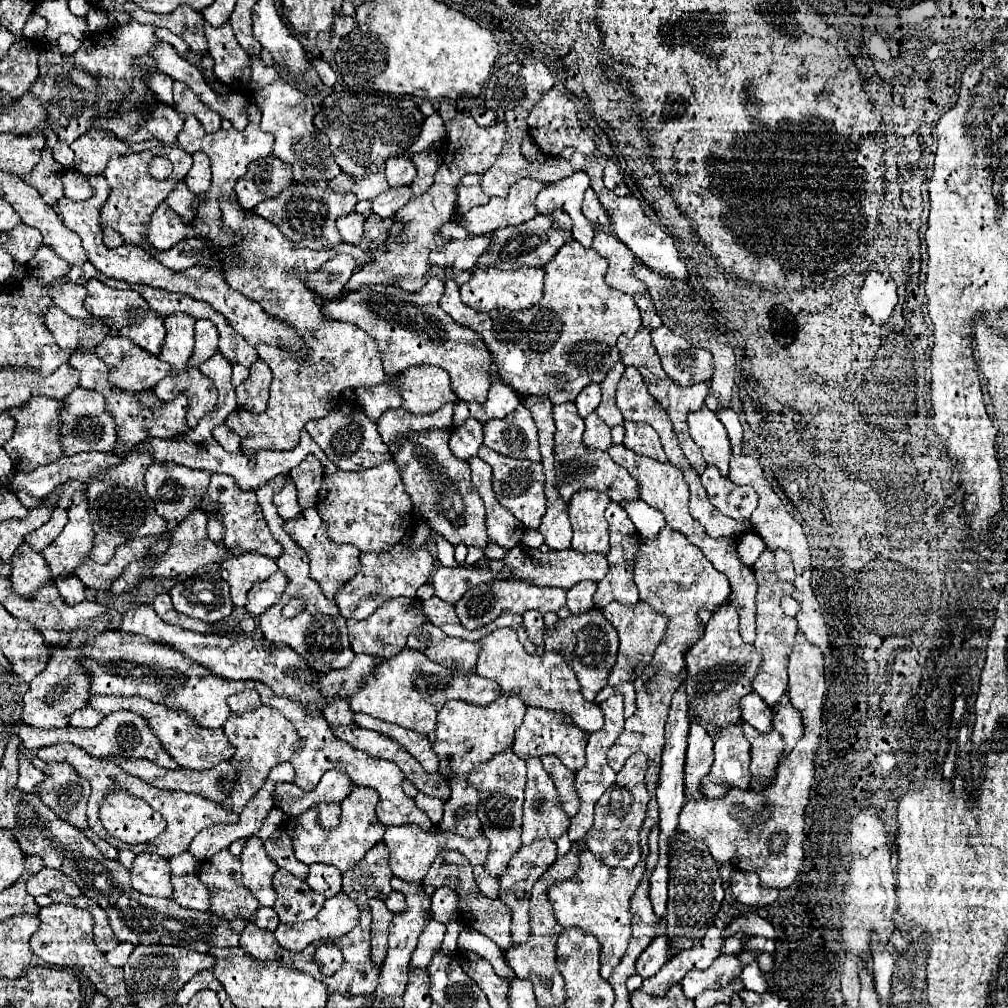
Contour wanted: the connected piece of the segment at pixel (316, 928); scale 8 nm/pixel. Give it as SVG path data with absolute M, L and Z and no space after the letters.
M341 891L327 899L323 909L305 923L281 923L275 929L277 943L287 951L303 951L309 943L331 941L349 933L359 921L357 905Z

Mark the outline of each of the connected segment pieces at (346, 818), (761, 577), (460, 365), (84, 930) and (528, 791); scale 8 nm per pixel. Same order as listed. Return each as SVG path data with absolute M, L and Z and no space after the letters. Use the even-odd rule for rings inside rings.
M355 787L355 791L343 801L347 803L347 811L341 813L341 823L335 829L323 829L317 821L317 811L311 807L299 817L291 817L284 826L285 831L293 839L295 855L299 861L313 865L313 863L327 863L337 867L341 873L357 865L363 855L379 841L383 841L385 825L379 823L375 805L379 803L379 793L371 787Z
M763 551L759 555L759 559L753 563L753 573L757 577L757 639L755 639L755 649L761 653L761 667L755 675L755 679L751 681L753 691L769 705L777 705L781 701L781 697L787 691L787 659L791 655L791 647L793 647L793 637L797 633L797 623L793 617L787 617L783 613L783 609L779 607L781 597L785 597L787 593L793 593L793 583L783 583L777 579L775 575L775 565L773 565L773 553L771 551Z
M431 277L415 293L387 285L363 287L363 291L345 295L345 299L341 301L327 301L323 313L337 321L349 321L375 337L383 355L383 367L387 377L393 377L413 365L439 365L449 373L451 387L461 401L483 403L491 385L491 353L475 331L455 323L439 307L443 289L445 283L439 277Z
M51 903L49 907L43 907L37 913L41 925L39 929L33 933L31 937L31 951L41 957L45 963L49 965L57 965L57 967L69 967L69 969L79 969L83 971L83 975L97 987L99 993L103 993L105 997L121 997L121 995L129 995L125 981L123 981L123 969L113 967L107 963L103 953L97 953L95 943L93 943L93 919L91 913L75 907L75 905L67 905L67 903Z
M539 757L527 759L527 787L525 787L525 809L523 809L523 845L531 845L537 839L559 839L571 825L571 817L563 811L559 791L551 777L541 765Z

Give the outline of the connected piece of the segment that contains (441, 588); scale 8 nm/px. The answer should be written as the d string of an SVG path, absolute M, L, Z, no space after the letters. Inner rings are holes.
M439 567L433 573L433 587L435 587L435 595L439 599L443 599L447 603L457 603L469 587L479 585L479 583L489 583L493 579L497 579L497 577L491 569Z

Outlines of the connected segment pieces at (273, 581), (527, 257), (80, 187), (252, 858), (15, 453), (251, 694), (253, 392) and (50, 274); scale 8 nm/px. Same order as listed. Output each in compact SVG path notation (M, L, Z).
M281 571L271 575L271 579L255 585L247 595L247 605L245 605L247 613L251 617L259 617L265 609L269 609L281 599L285 587L287 587L287 577Z
M543 217L543 219L533 219L531 221L531 229L519 229L519 227L507 227L507 229L499 229L491 233L491 247L485 255L479 257L477 265L483 267L499 267L499 269L521 269L521 267L545 267L555 255L557 251L571 241L573 235L571 231L565 229L555 229L553 227L553 219L551 217Z
M69 169L63 177L63 187L65 187L65 197L71 201L85 201L95 195L95 189L87 181L85 175Z
M249 837L241 853L241 875L243 885L257 897L263 907L271 907L275 903L275 889L271 879L277 869L277 863L273 863L265 853L261 839Z
M31 397L25 405L7 409L5 413L15 419L15 433L11 441L5 443L5 451L13 459L15 471L31 473L39 465L49 465L63 455L59 447L59 403L43 397Z
M243 691L239 695L231 695L231 699L227 699L227 703L231 707L231 713L243 715L247 711L257 709L261 705L261 699L259 699L257 691Z
M257 359L249 371L249 379L237 387L237 405L239 409L245 409L249 413L263 413L269 399L271 369L267 367L267 363Z
M43 245L43 247L39 247L39 251L31 259L31 263L25 265L25 269L27 269L27 275L37 277L43 285L49 285L55 279L67 275L71 265L67 261L63 261L51 247Z

